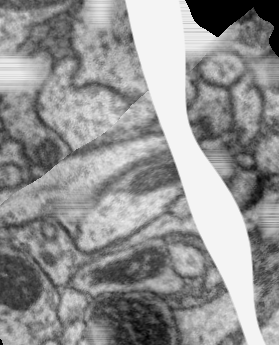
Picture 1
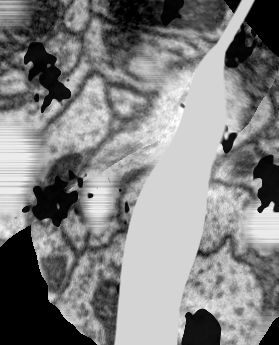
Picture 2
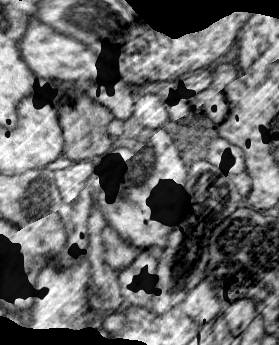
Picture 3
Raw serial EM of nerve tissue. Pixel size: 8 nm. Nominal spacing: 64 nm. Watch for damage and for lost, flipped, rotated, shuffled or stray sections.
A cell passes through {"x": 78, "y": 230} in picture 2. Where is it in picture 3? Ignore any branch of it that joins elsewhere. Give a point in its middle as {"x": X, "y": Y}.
{"x": 120, "y": 97}

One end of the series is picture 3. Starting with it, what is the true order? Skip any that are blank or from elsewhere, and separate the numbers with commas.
3, 1, 2

